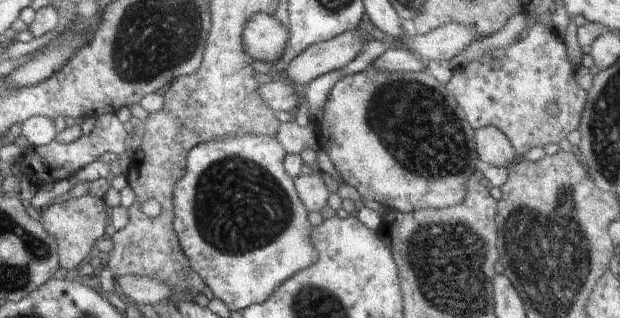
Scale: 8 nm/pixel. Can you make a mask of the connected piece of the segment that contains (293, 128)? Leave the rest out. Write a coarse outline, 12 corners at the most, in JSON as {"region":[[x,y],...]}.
{"region":[[294,118],[281,122],[275,138],[288,154],[307,147],[316,152],[312,124],[300,127]]}

